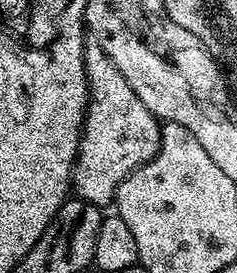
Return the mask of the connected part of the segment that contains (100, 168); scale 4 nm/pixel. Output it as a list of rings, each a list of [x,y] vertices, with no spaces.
[[[127,83],[119,89],[123,99],[123,125],[120,127],[89,127],[83,124],[83,137],[79,141],[79,156],[75,159],[75,170],[73,172],[73,191],[78,198],[87,203],[96,205],[110,204],[115,197],[115,191],[120,181],[129,173],[135,172],[137,168],[155,158],[161,145],[163,128],[160,120],[156,119],[145,105],[141,105],[141,97],[131,93],[131,87]]]

